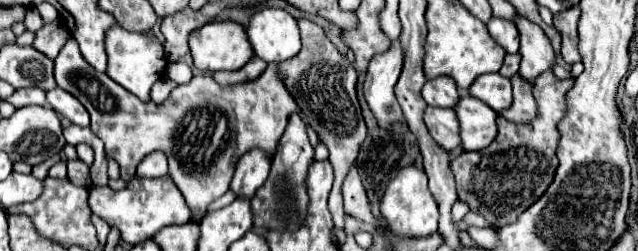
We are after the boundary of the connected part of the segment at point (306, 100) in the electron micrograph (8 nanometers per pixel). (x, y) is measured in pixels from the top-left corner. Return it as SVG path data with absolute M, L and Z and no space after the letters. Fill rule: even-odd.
M301 18L299 28L301 28L303 48L291 60L281 62L279 68L285 76L285 84L289 92L293 94L293 98L297 100L301 108L301 114L307 118L307 122L313 126L313 130L329 148L329 162L333 164L333 170L335 170L335 184L329 194L329 210L333 214L335 226L343 228L345 212L343 212L341 184L345 174L349 172L349 166L355 162L359 146L365 140L365 132L367 132L363 116L361 116L357 92L355 92L357 72L351 66L351 62L343 58L343 54L339 54L339 50L329 42L321 26L317 26L315 22L307 18Z

